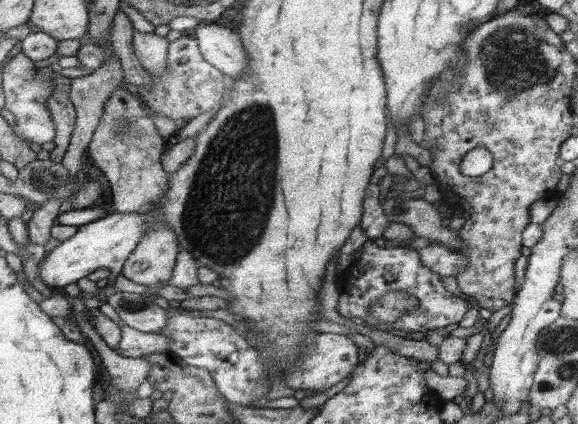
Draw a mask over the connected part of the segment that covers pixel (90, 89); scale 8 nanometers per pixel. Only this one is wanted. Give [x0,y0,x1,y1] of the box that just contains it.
[62,52,124,176]

